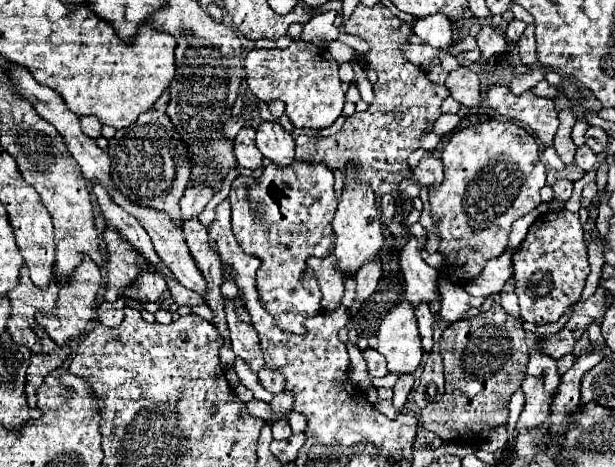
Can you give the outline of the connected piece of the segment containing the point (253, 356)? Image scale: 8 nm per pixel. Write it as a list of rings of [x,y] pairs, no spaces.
[[[224,298],[224,310],[226,310],[226,320],[228,320],[228,330],[230,330],[230,344],[232,350],[238,358],[246,360],[252,372],[258,372],[264,366],[260,344],[256,342],[256,330],[250,324],[244,324],[238,320],[236,310],[234,310],[234,300]]]

